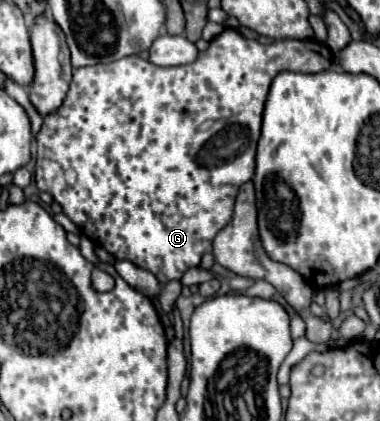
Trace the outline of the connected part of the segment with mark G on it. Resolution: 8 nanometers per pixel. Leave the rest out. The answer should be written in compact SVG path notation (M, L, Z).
M226 27L220 35L216 35L210 41L210 47L202 51L196 61L186 65L158 67L138 55L130 55L108 65L98 63L92 67L80 67L74 71L64 103L54 113L44 117L42 129L36 135L36 185L40 191L46 191L54 197L54 201L62 207L62 211L80 227L80 231L86 237L90 237L92 243L104 247L116 259L126 259L136 267L150 271L160 283L180 279L186 269L198 267L204 253L212 251L212 239L232 219L238 187L244 181L250 181L254 175L254 157L256 157L256 143L260 139L260 121L272 79L282 71L322 73L328 69L332 69L332 51L314 39L306 39L306 41L282 39L264 45L260 41L242 37L240 33L236 33L236 29L230 27Z

